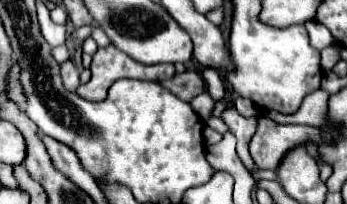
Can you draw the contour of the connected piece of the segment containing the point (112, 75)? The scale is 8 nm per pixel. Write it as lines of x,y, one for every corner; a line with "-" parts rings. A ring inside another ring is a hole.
114,46
98,48
90,66
92,78
86,86
78,88
78,94
86,100
104,100
108,88
120,78
138,78
138,80
166,80
174,76
174,64
154,64
144,66
128,58
124,52

